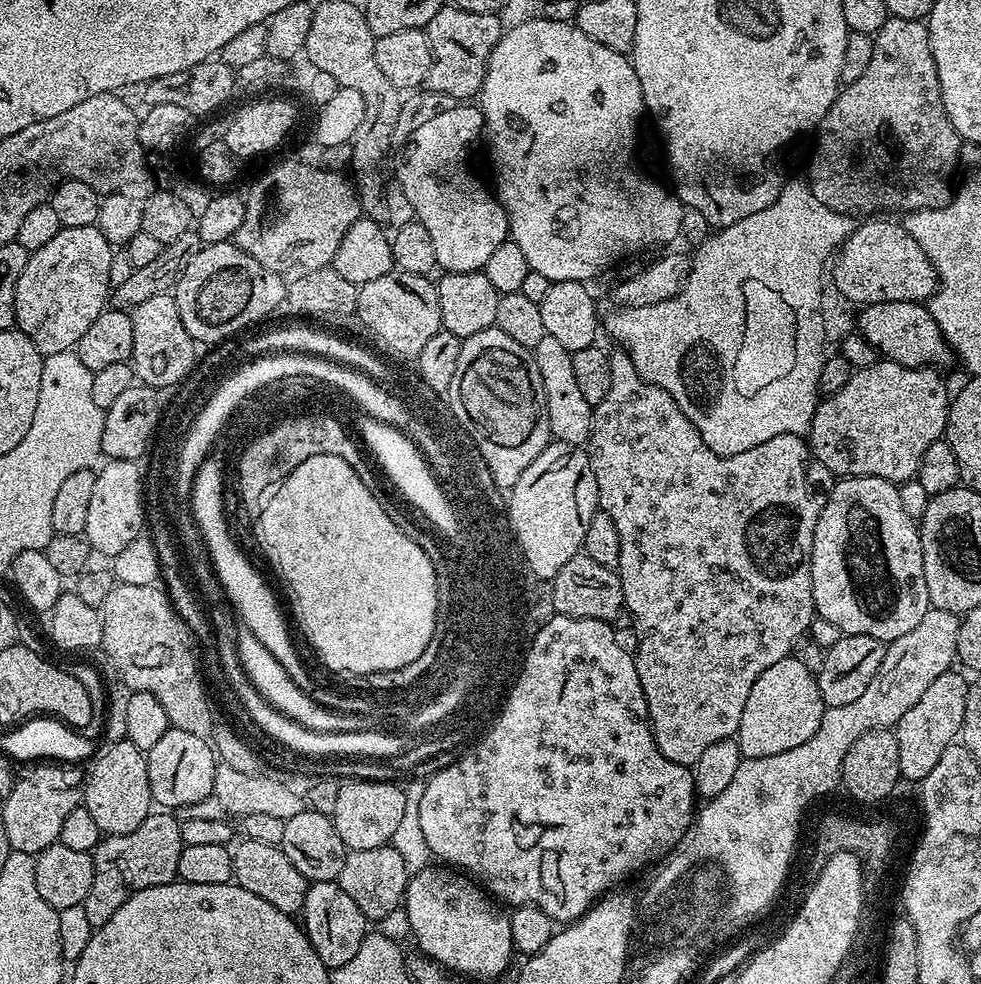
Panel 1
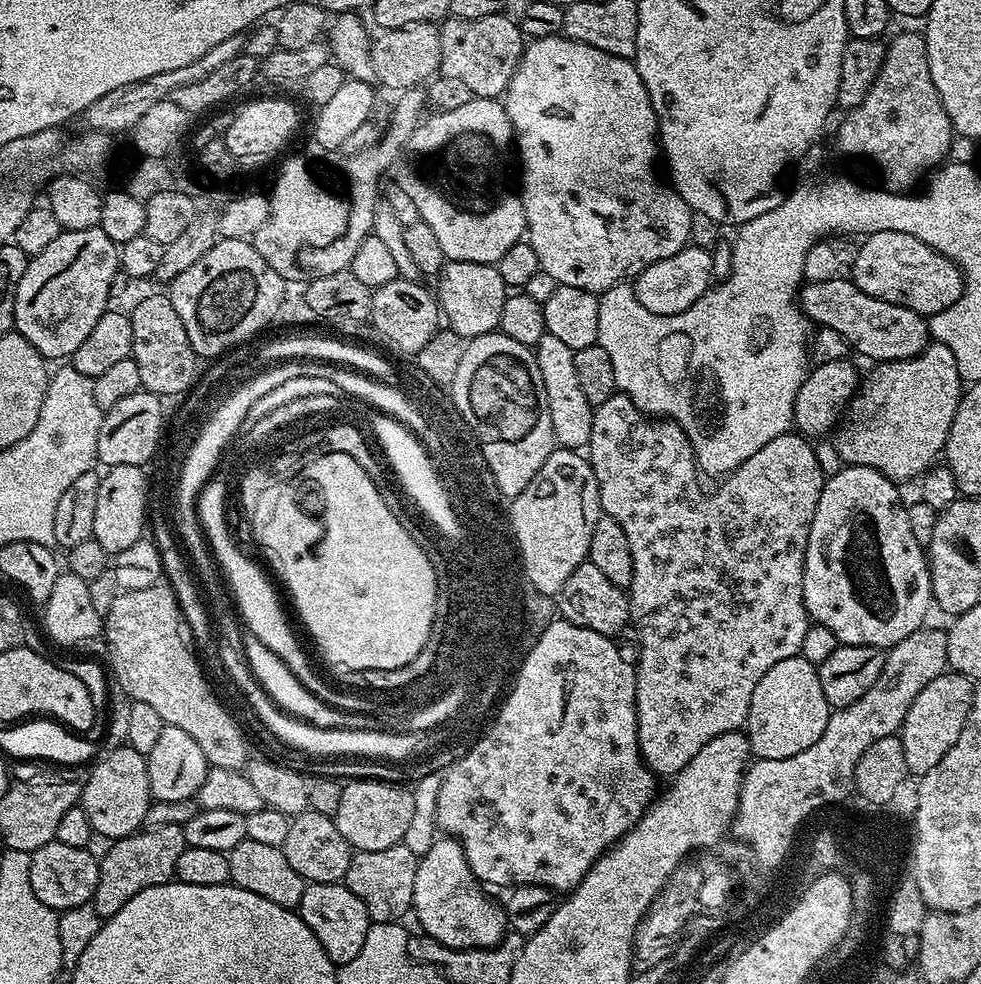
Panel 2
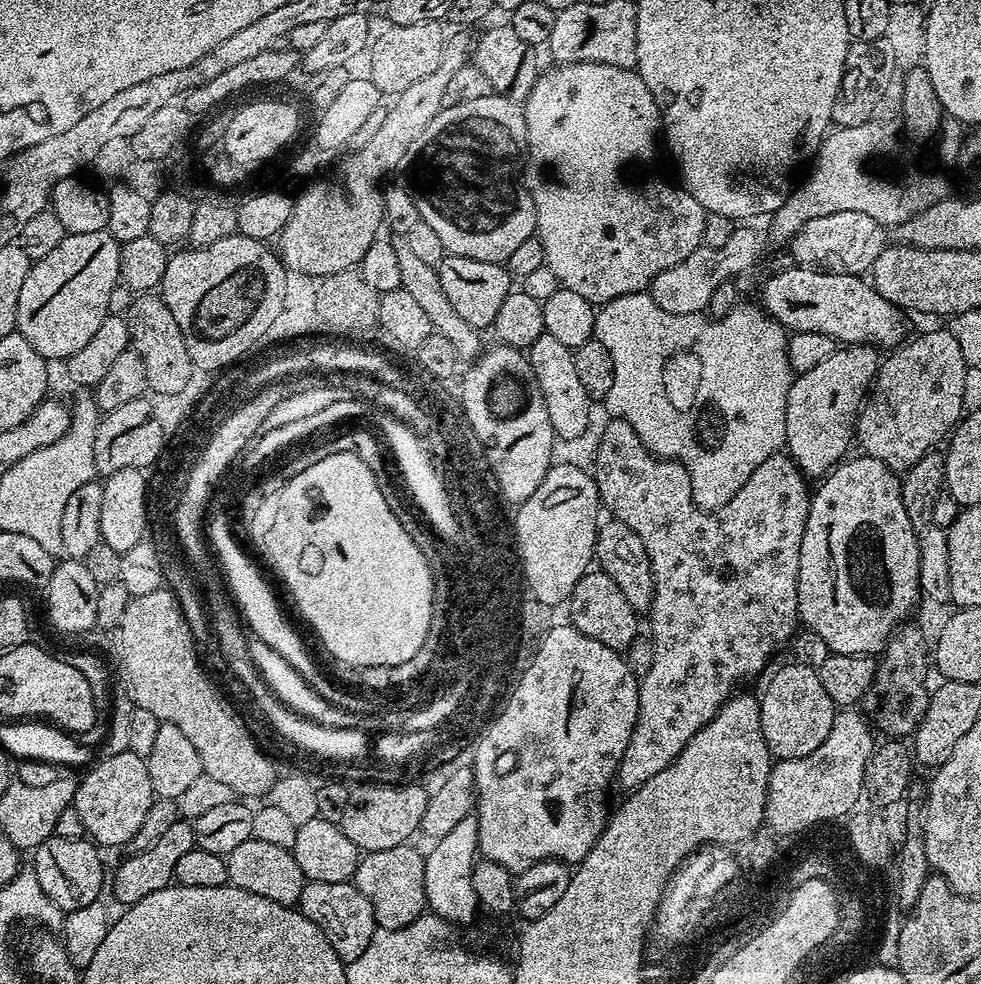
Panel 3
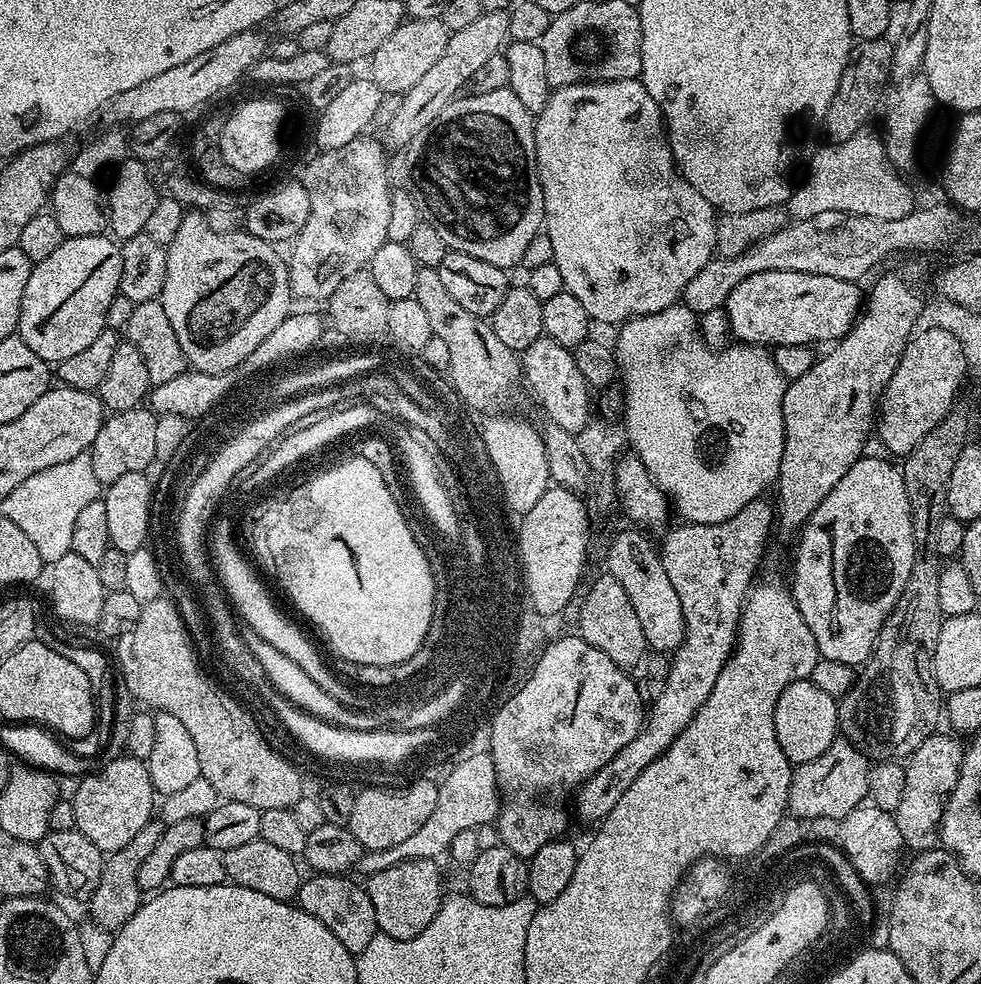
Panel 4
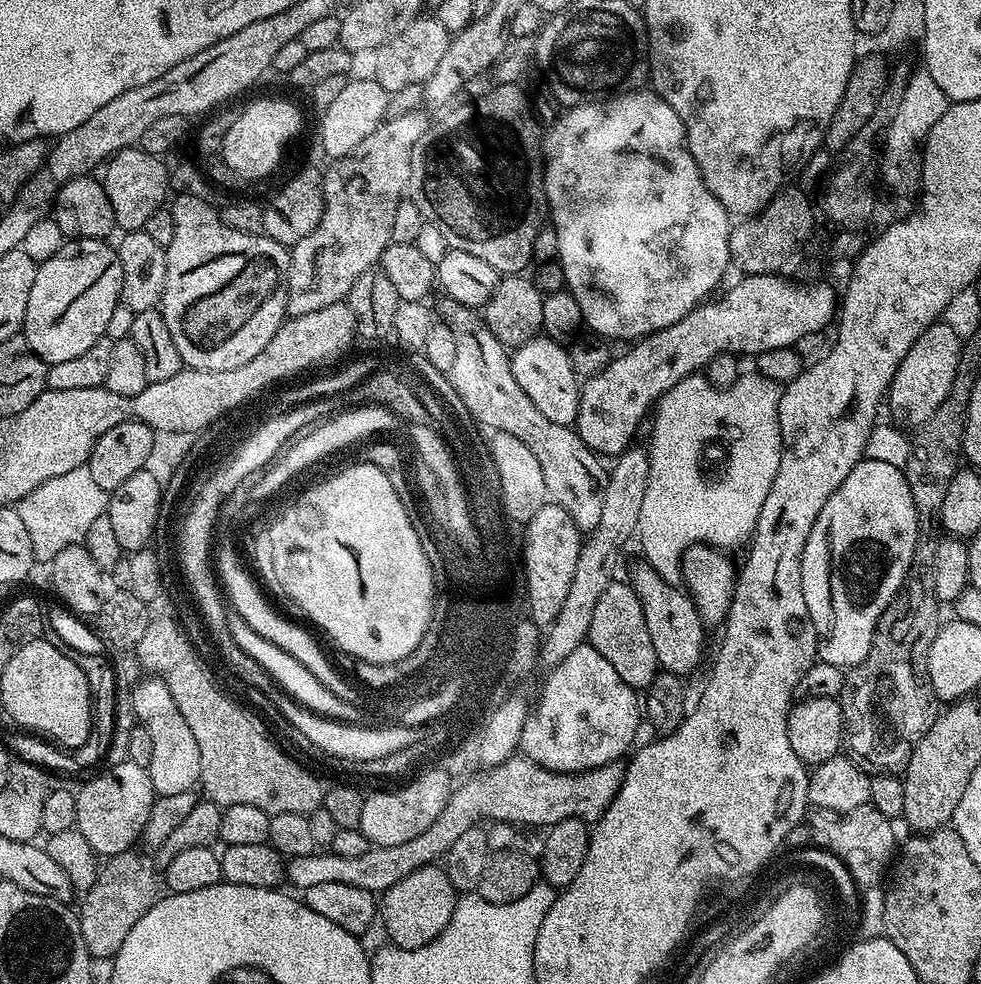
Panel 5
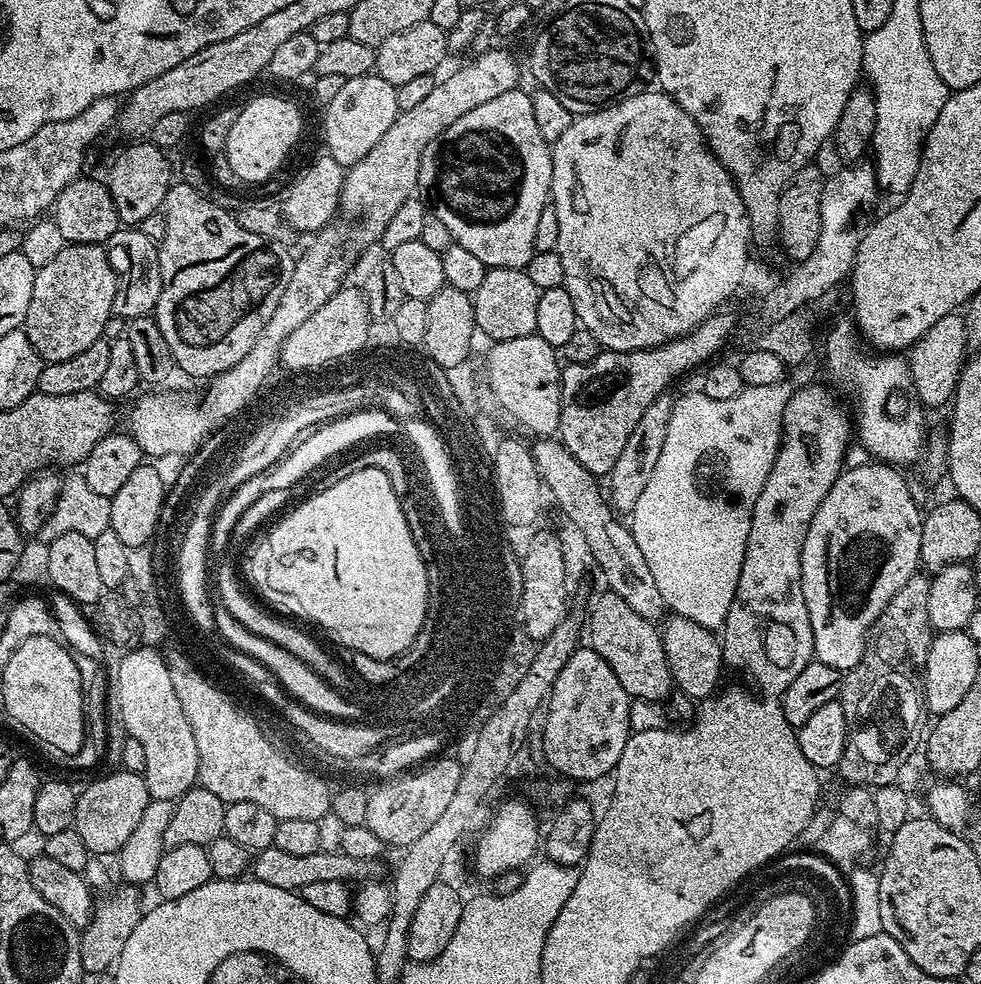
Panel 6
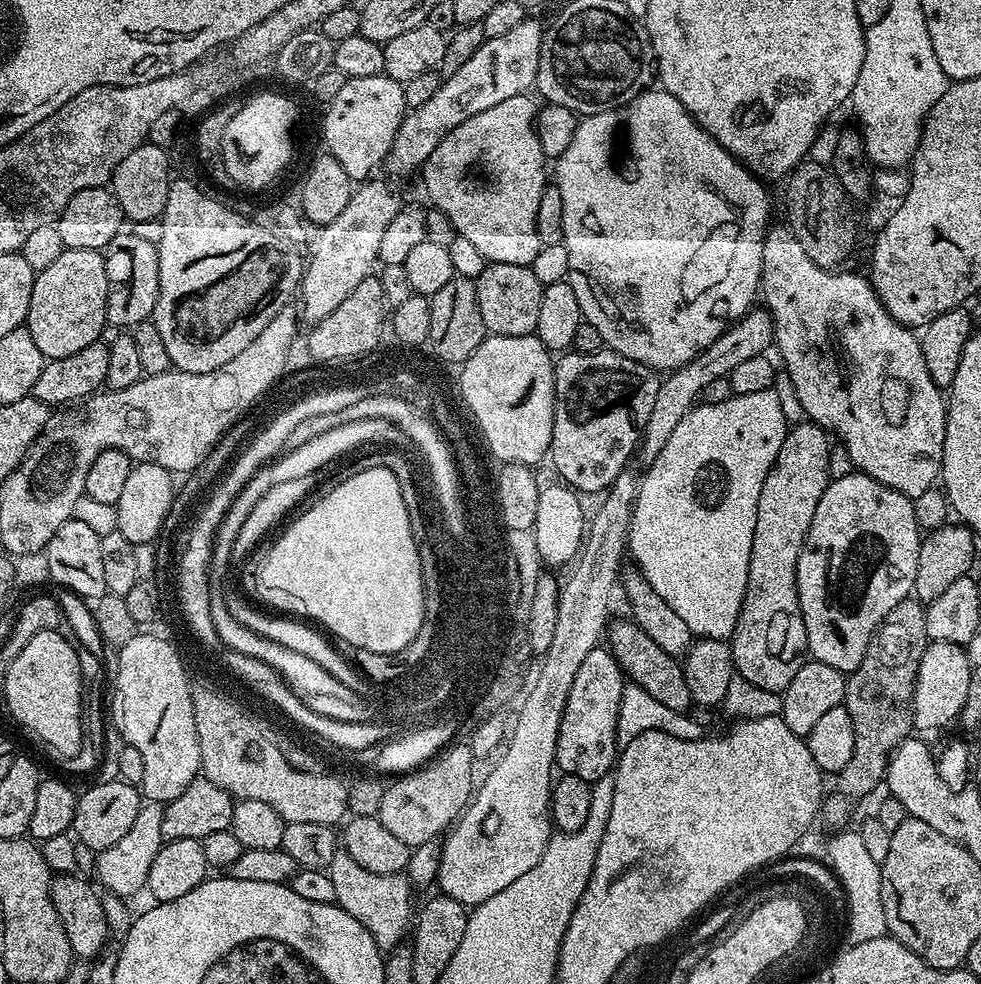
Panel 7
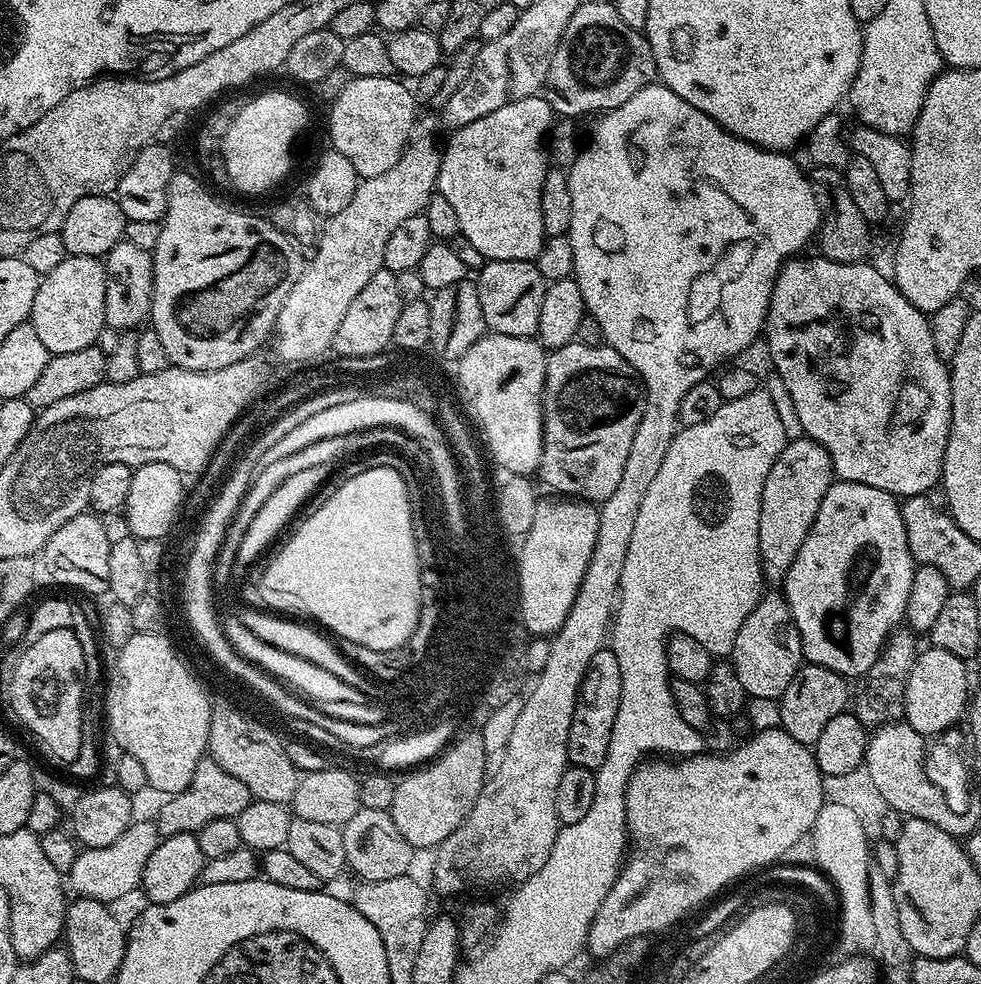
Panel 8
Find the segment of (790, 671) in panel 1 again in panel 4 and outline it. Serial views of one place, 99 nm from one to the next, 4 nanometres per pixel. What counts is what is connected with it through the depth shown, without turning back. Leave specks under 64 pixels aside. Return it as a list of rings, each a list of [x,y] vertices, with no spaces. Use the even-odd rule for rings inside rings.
[[[812,679],[790,682],[790,686],[778,694],[778,704],[774,706],[774,734],[778,734],[778,746],[782,746],[782,754],[786,754],[793,766],[822,758],[838,739],[839,726],[837,697],[826,694],[826,690],[818,690]]]

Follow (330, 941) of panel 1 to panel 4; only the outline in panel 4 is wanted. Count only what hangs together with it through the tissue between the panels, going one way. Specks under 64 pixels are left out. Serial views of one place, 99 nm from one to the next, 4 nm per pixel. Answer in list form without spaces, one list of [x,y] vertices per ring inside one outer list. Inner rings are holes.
[[[312,874],[309,877],[309,880],[307,877],[301,883],[296,895],[295,903],[298,907],[306,910],[306,914],[314,914],[314,918],[318,918],[318,922],[322,922],[322,926],[326,926],[326,930],[330,930],[330,934],[334,934],[334,938],[338,938],[338,942],[346,946],[346,950],[354,954],[366,950],[366,946],[370,946],[370,938],[378,934],[374,902],[370,902],[367,887],[363,883],[355,884],[354,881],[348,880],[352,878],[347,875]]]

